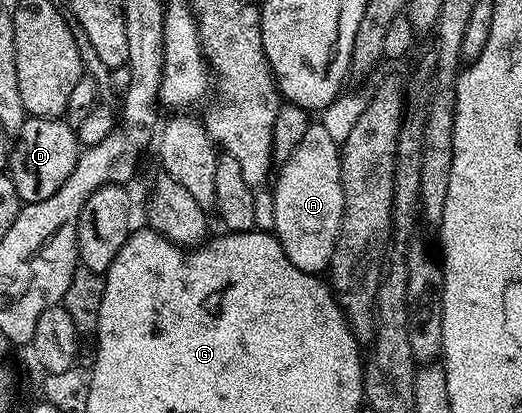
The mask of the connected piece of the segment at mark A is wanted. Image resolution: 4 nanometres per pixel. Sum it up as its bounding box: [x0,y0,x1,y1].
[272,120,343,274]

